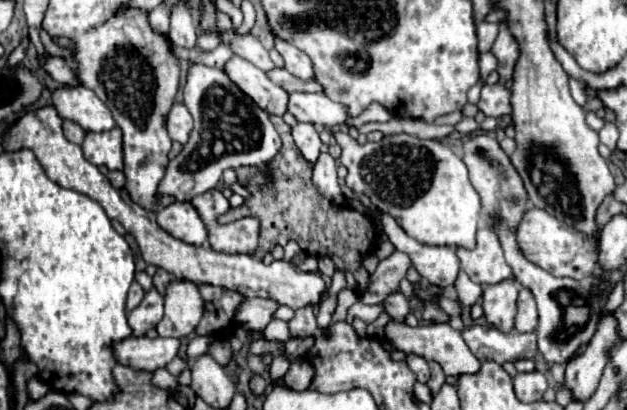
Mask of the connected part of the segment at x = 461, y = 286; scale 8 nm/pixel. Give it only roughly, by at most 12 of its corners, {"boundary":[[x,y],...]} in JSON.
{"boundary":[[461,270],[455,282],[461,306],[481,300],[483,288]]}

